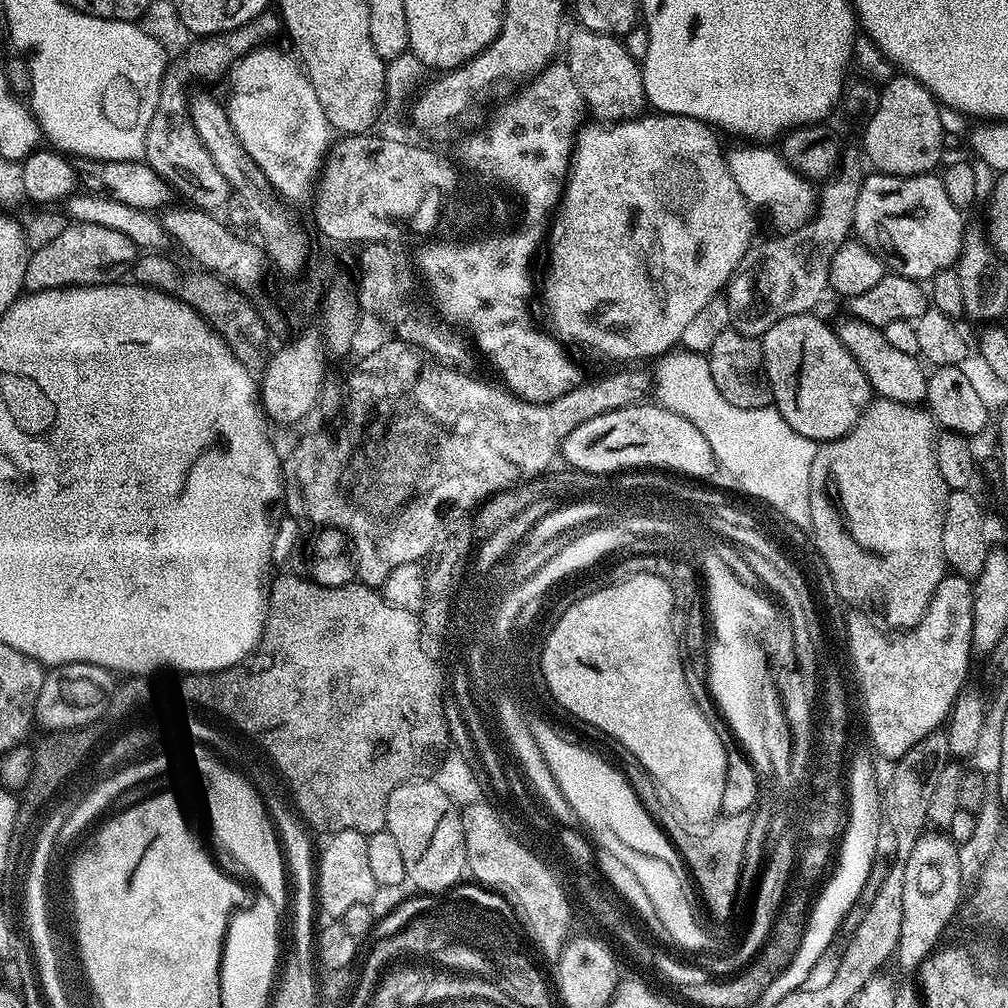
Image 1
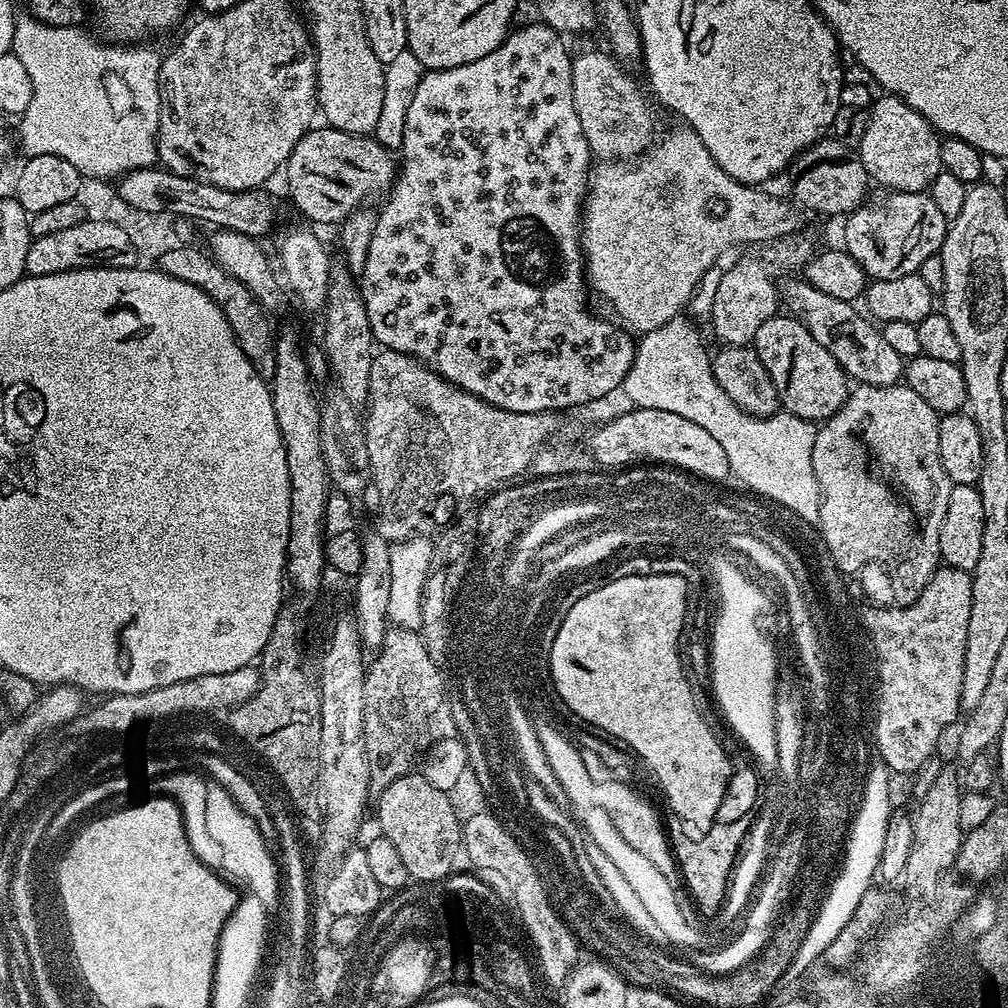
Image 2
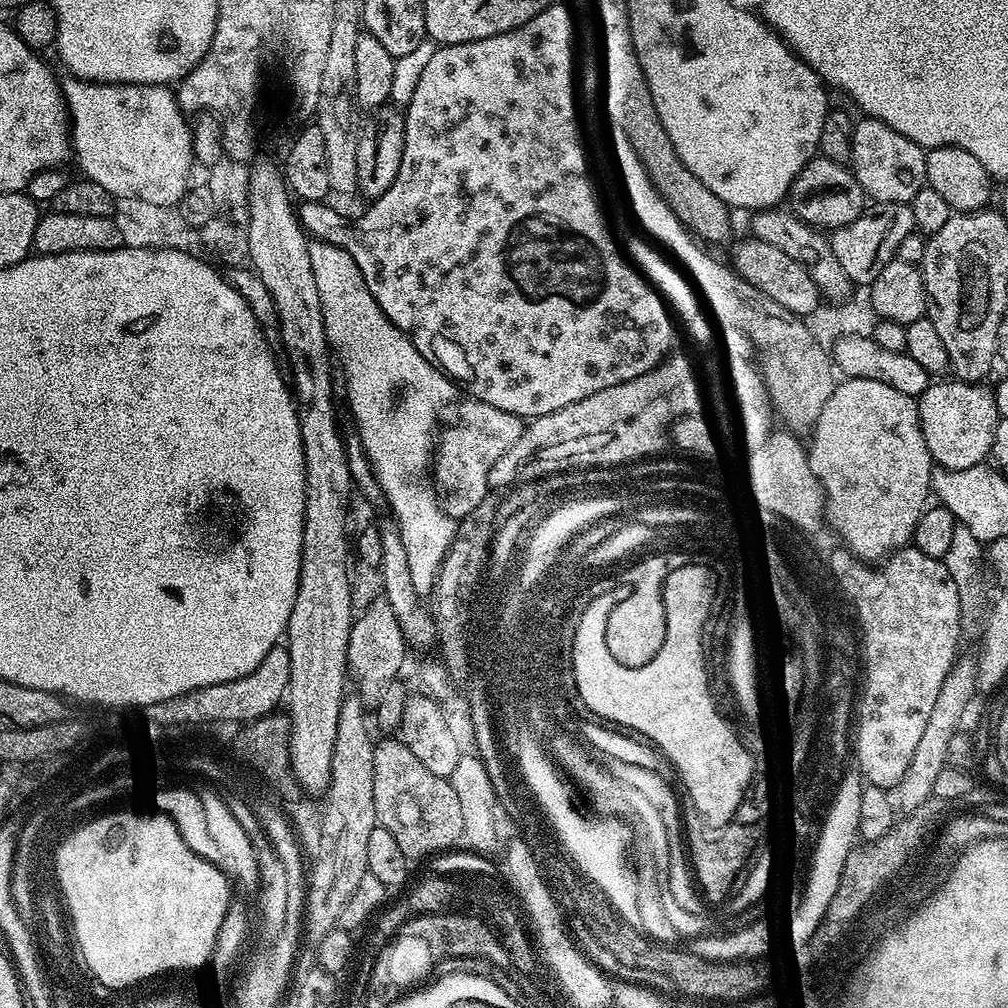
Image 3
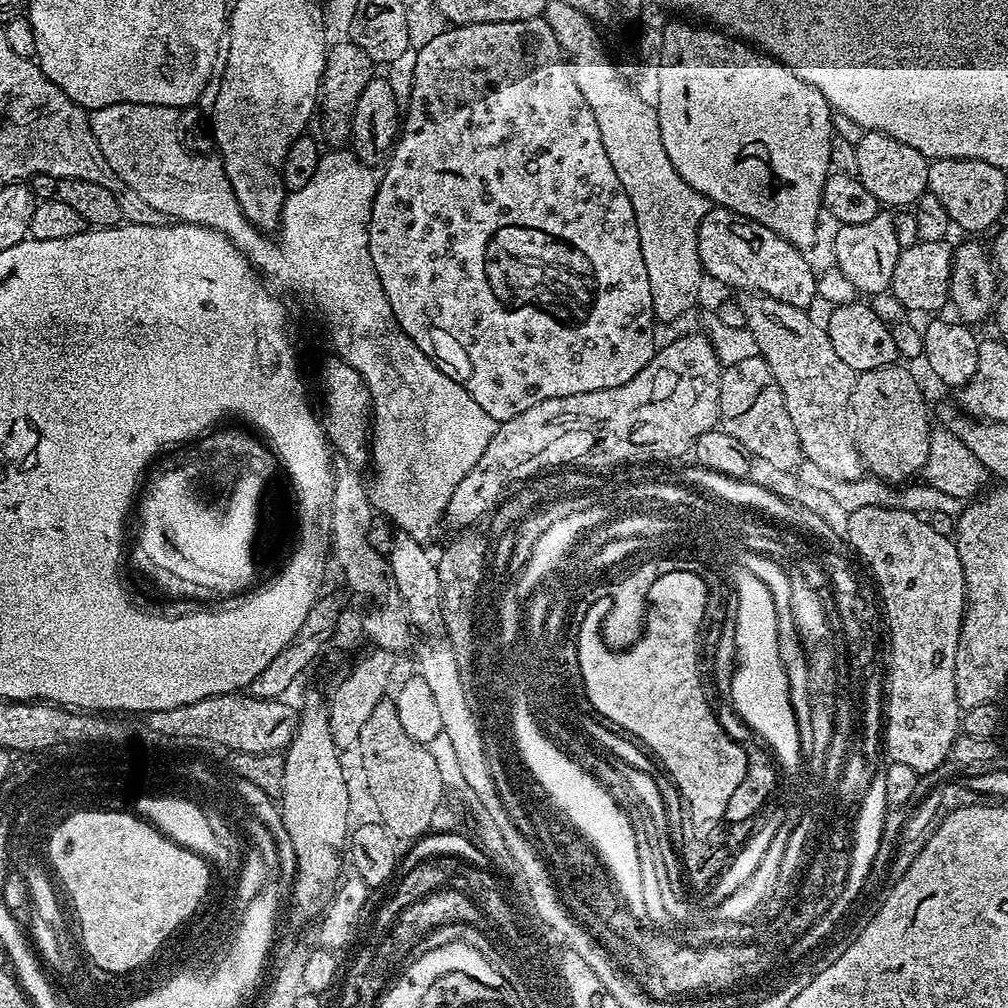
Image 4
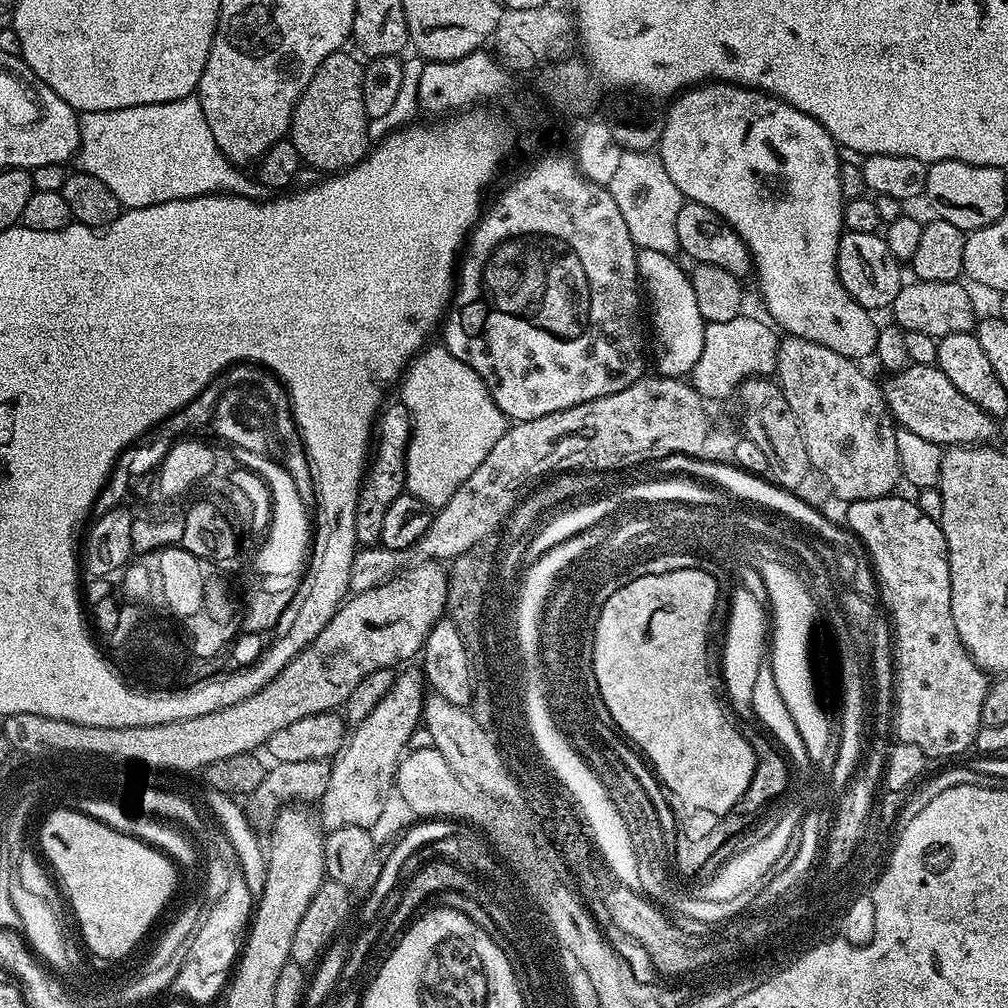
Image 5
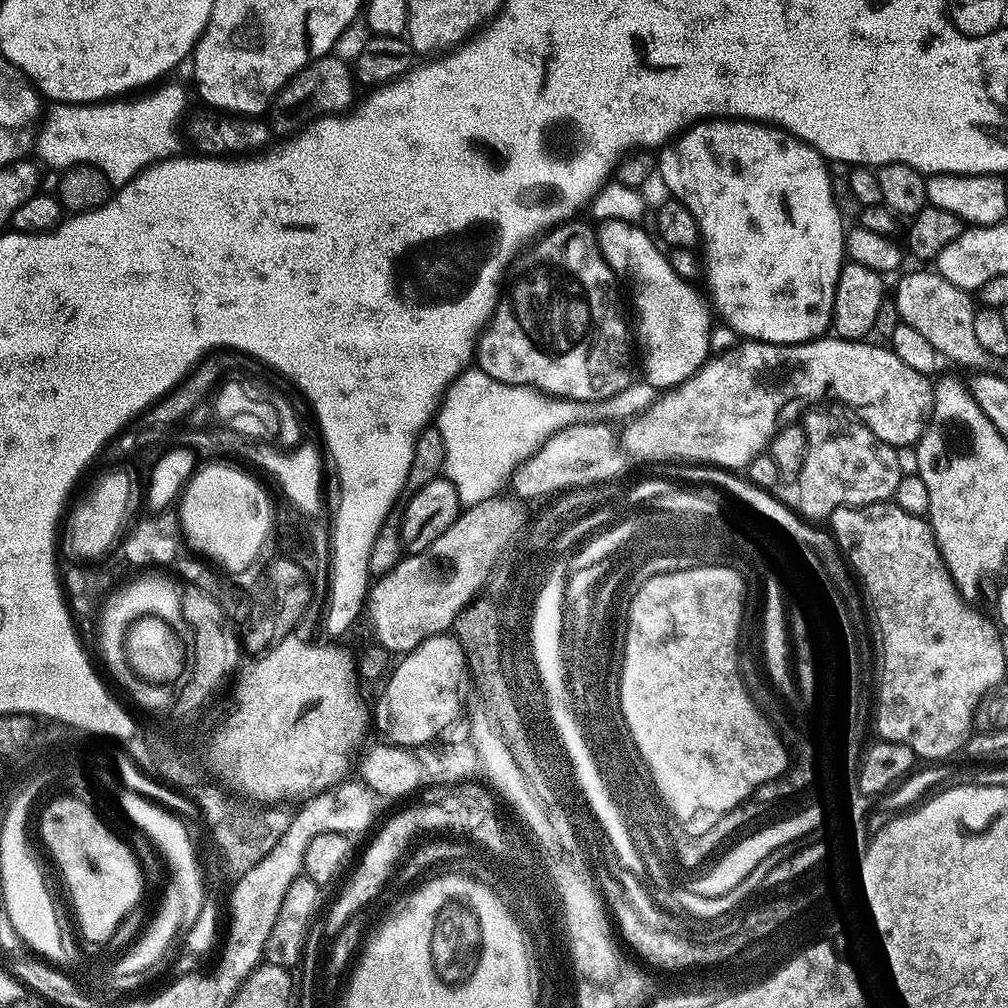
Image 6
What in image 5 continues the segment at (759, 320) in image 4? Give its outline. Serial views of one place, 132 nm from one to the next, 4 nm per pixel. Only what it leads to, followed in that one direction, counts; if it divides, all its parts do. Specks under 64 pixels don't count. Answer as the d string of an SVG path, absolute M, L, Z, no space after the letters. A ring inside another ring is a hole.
M790 335L779 341L774 376L786 402L790 402L790 410L794 410L794 418L798 418L802 439L806 441L806 454L810 454L812 467L821 471L834 494L849 502L895 493L896 483L902 480L895 442L897 425L888 410L881 385L876 385L860 368L863 367L857 361L847 360L841 352L830 350L825 344Z

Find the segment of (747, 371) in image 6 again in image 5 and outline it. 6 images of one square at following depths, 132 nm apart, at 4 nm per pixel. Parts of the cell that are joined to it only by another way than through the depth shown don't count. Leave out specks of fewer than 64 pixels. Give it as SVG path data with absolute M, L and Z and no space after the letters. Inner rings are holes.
M909 363L908 367L900 369L899 372L887 378L889 379L888 385L885 383L882 388L884 400L888 404L893 421L899 427L912 431L919 437L939 446L984 446L995 441L992 439L996 436L997 421L987 416L978 406L974 406L974 402L970 402L966 394L957 390L954 382L950 382L950 378L946 378L946 374L942 374L942 370L935 364Z

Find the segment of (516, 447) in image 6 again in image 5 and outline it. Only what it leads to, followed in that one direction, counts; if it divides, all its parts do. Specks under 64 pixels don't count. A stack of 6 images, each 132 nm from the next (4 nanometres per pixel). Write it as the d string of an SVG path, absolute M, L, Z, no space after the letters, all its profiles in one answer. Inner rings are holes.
M443 346L432 347L425 347L409 363L399 385L399 399L407 406L408 413L412 416L412 437L408 443L406 462L407 491L428 505L429 509L439 510L446 502L450 502L454 490L462 482L466 482L466 478L470 478L474 470L478 470L482 458L490 454L494 442L502 438L510 424L504 411L494 402L482 378L478 378L478 374L470 370L466 362L454 358L454 354L450 354Z

